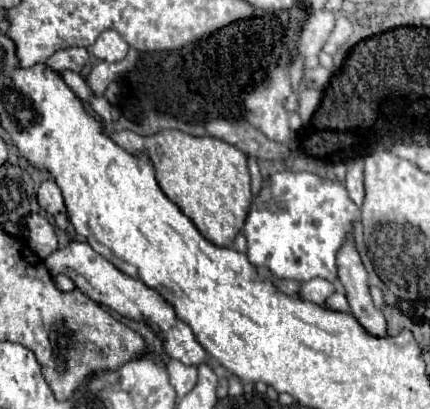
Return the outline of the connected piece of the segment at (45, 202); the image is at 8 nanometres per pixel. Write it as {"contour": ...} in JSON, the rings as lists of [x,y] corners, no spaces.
{"contour":[[[48,178],[42,182],[40,190],[38,190],[38,204],[48,212],[48,214],[58,214],[64,212],[64,198],[62,192],[58,188],[58,184]]]}

